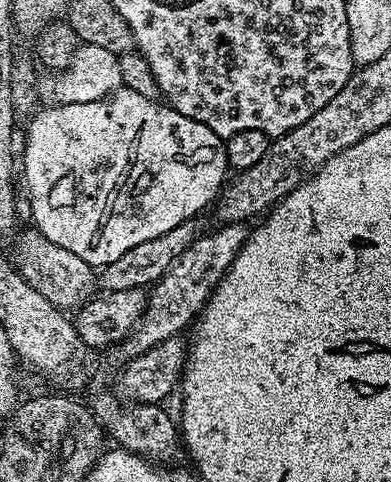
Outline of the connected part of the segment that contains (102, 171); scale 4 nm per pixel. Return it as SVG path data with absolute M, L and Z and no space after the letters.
M123 87L104 101L52 105L41 111L26 129L20 167L31 198L32 223L46 239L72 251L91 267L116 263L124 251L197 218L198 212L219 196L227 180L223 138L161 100L146 99Z

